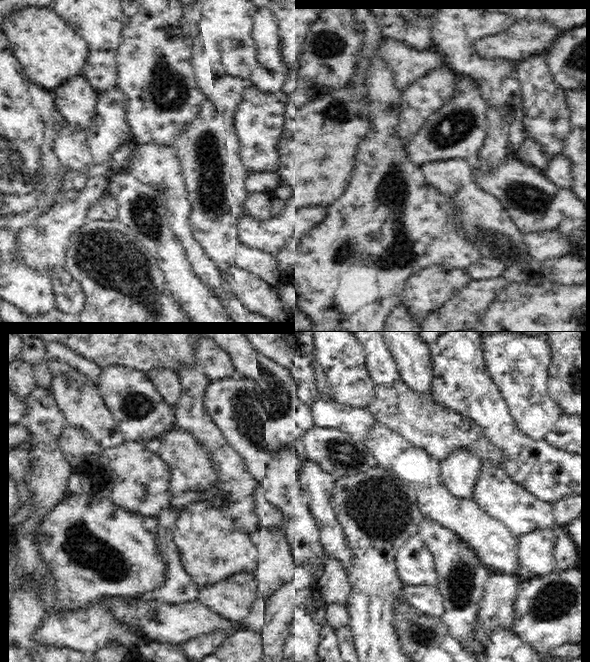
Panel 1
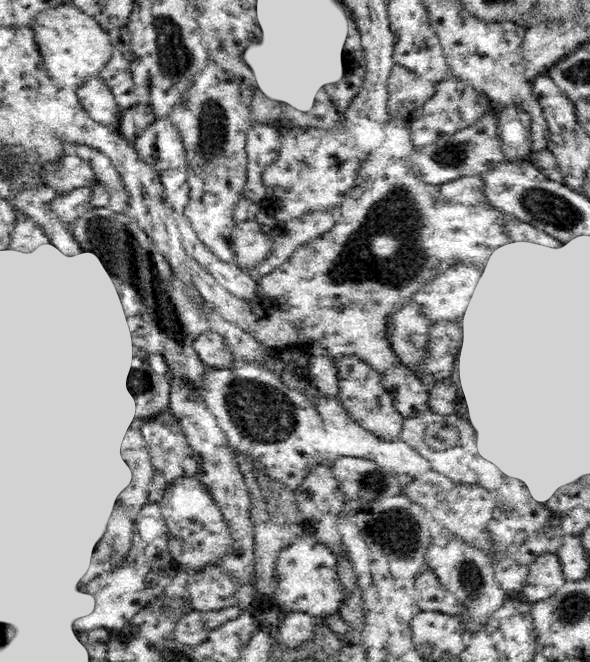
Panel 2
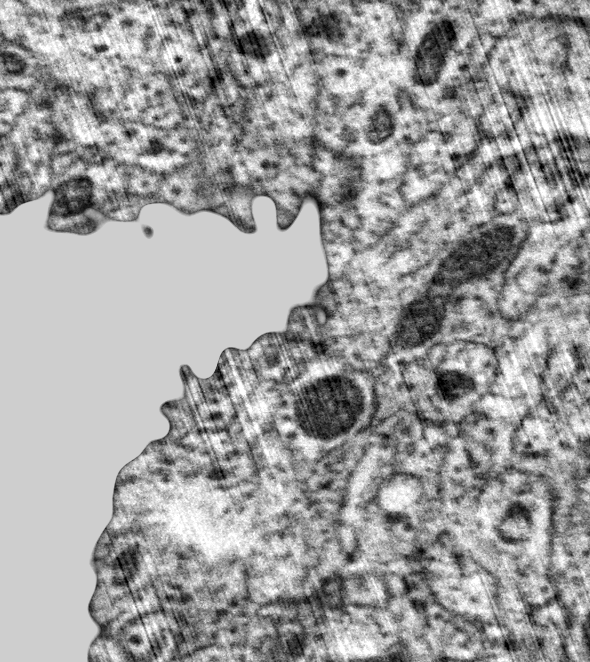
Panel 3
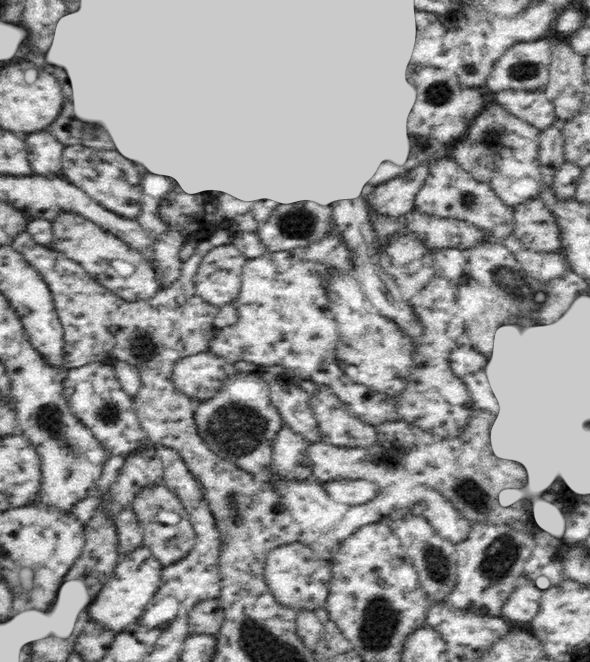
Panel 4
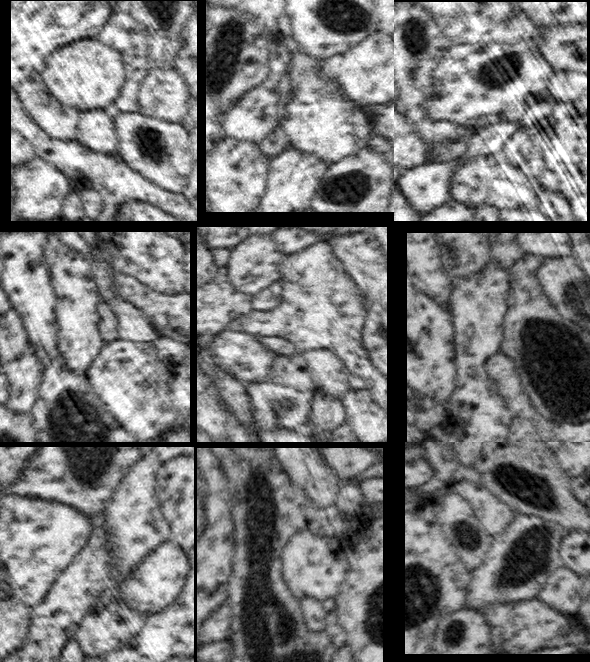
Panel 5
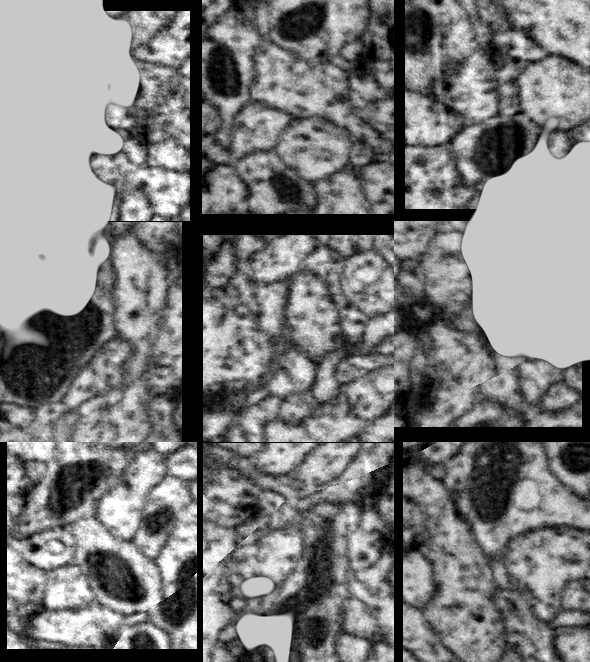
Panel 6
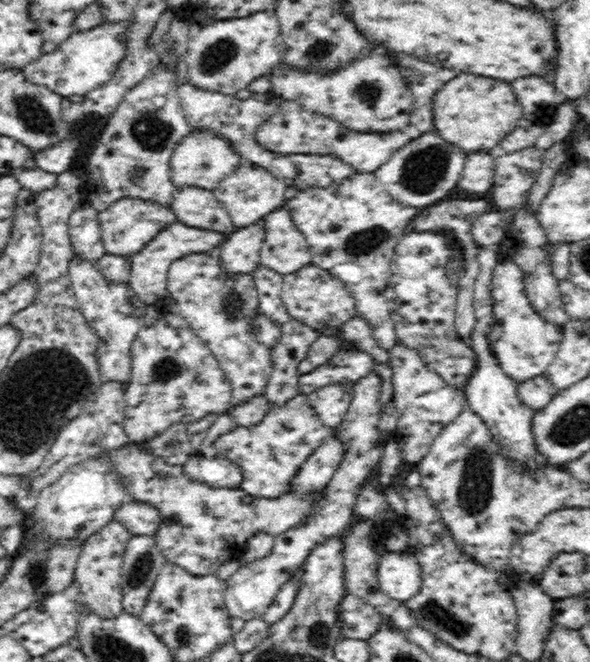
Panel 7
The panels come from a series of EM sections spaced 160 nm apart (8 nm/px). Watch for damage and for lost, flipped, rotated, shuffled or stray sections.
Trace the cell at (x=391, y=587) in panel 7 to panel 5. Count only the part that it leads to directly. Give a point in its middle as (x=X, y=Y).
(x=159, y=581)

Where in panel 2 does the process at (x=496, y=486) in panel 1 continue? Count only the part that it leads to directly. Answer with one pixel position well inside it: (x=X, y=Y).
(x=517, y=540)

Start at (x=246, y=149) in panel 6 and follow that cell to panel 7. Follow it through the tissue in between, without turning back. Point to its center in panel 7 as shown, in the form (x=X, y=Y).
(x=200, y=160)

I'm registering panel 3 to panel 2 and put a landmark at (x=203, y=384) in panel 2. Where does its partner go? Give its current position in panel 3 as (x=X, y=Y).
(x=384, y=385)

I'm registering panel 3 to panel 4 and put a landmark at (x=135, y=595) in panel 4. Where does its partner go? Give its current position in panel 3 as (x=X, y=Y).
(x=432, y=571)

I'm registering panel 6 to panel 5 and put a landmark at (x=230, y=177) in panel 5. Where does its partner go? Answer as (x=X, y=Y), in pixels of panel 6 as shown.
(x=414, y=183)

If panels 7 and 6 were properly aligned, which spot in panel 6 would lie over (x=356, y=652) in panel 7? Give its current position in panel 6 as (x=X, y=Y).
(x=343, y=646)

